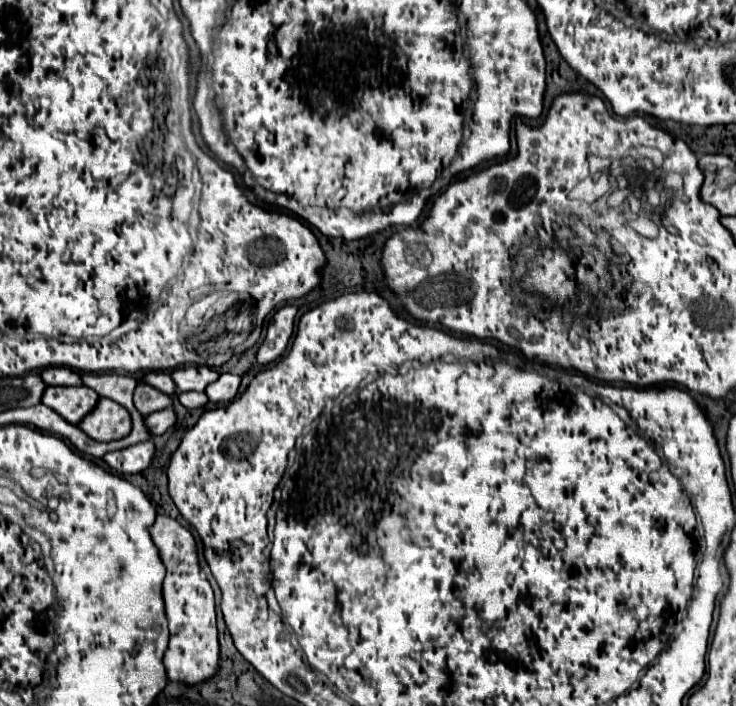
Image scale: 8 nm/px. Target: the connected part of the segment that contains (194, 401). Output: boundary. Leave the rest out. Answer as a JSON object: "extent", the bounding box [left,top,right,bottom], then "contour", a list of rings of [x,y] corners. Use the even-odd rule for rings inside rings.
{"extent":[178,392,208,408],"contour":[[[182,392],[178,394],[178,400],[184,408],[202,408],[208,402],[208,396],[204,392]]]}

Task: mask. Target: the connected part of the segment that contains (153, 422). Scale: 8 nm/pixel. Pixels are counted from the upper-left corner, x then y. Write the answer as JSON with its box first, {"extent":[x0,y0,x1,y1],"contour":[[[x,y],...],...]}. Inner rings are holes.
{"extent":[146,408,176,436],"contour":[[[166,408],[166,410],[146,416],[146,428],[150,430],[150,436],[164,434],[170,426],[174,426],[174,422],[176,422],[176,414],[172,408]]]}

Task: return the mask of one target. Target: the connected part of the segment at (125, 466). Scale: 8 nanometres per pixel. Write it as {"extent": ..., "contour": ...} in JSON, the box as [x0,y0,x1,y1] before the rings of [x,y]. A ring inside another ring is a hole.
{"extent":[102,440,154,474],"contour":[[[146,440],[134,446],[128,446],[124,450],[104,454],[102,460],[120,474],[138,474],[148,468],[148,464],[152,462],[152,456],[154,456],[154,442]]]}

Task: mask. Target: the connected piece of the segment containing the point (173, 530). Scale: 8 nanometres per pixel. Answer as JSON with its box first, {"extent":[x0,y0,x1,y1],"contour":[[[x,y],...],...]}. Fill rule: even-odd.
{"extent":[150,516,218,684],"contour":[[[158,516],[150,528],[152,540],[166,566],[164,604],[170,626],[170,644],[164,654],[164,666],[170,680],[196,684],[212,678],[218,670],[218,630],[216,630],[216,602],[210,582],[200,574],[194,536],[168,516]]]}

